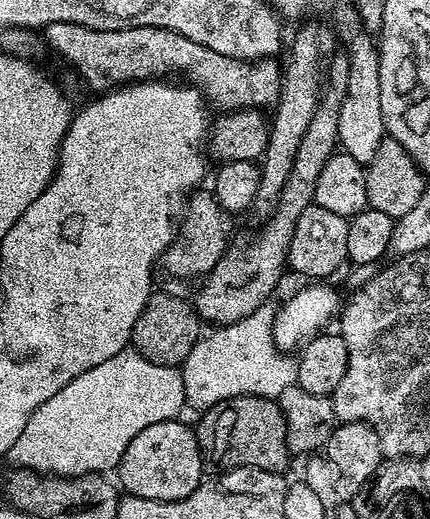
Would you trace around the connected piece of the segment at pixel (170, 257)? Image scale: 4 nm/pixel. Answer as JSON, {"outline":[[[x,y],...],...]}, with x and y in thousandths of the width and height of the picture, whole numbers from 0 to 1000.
{"outline":[[[453,366],[440,372],[428,393],[428,407],[419,416],[419,430],[409,439],[409,453],[377,484],[372,495],[372,524],[388,532],[388,539],[372,547],[374,561],[402,570],[440,572],[442,539],[449,532],[474,536],[512,505],[512,497],[523,489],[526,480],[540,468],[535,457],[537,410],[523,408],[512,397],[512,389],[500,382],[495,368]]]}

